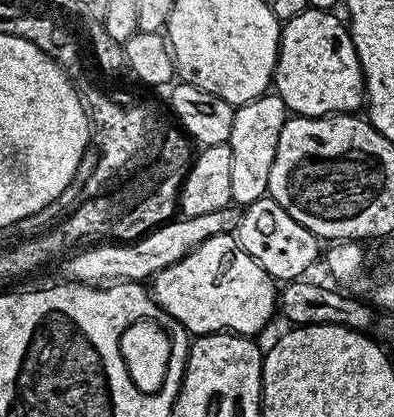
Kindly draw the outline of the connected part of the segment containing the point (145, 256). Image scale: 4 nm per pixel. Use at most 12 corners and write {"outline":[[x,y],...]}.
{"outline":[[236,208],[180,216],[135,242],[92,246],[64,270],[85,284],[143,283],[210,236]]}

